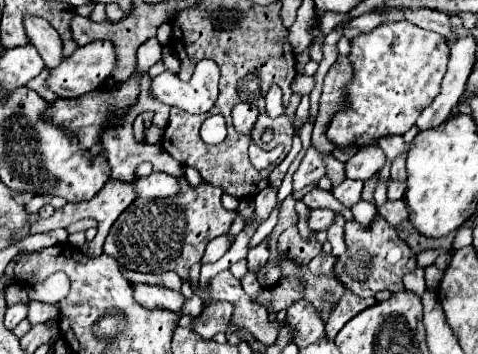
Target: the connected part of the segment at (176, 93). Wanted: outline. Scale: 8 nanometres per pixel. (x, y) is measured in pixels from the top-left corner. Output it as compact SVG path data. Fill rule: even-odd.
M211 59L198 62L188 83L180 81L176 73L164 71L150 81L150 93L154 99L186 109L188 113L200 115L209 111L218 97L218 65Z

